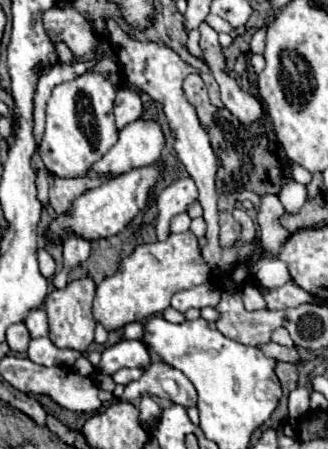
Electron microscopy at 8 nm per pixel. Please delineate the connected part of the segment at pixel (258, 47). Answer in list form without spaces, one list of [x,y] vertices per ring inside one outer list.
[[[259,27],[253,37],[251,37],[251,43],[249,43],[249,53],[263,53],[265,49],[265,27]]]

